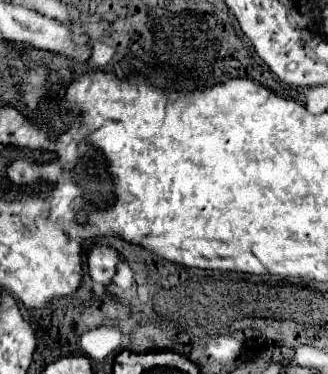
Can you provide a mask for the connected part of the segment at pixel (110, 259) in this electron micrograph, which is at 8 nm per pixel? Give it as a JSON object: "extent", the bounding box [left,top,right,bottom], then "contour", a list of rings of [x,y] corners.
{"extent":[86,245,120,285],"contour":[[[92,245],[86,255],[90,277],[102,285],[112,283],[118,261],[120,261],[120,255],[116,253],[114,247],[108,247],[108,245]]]}

